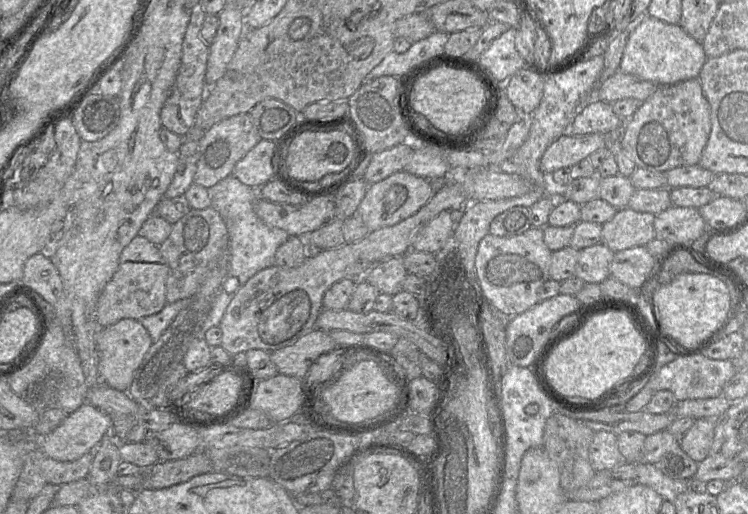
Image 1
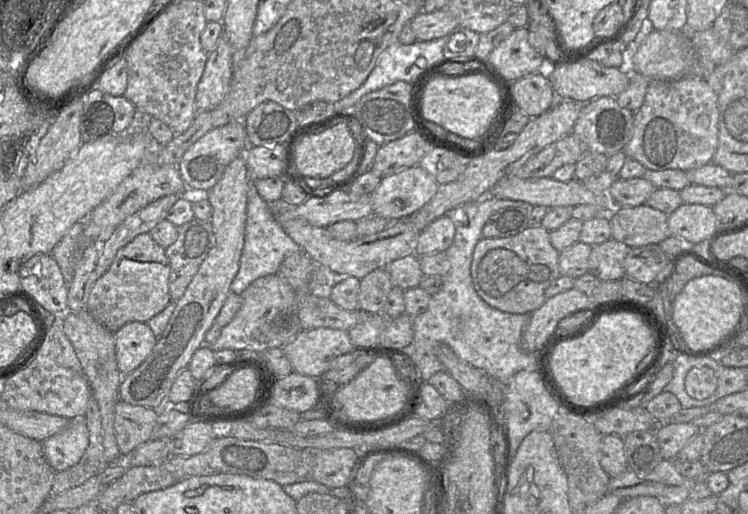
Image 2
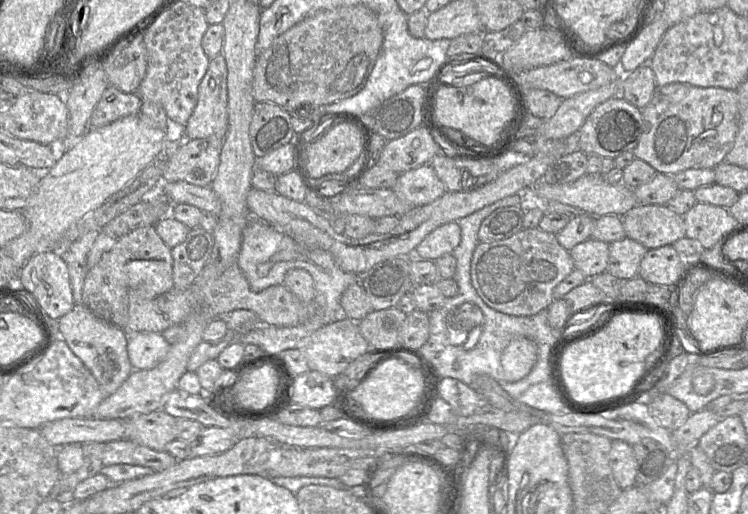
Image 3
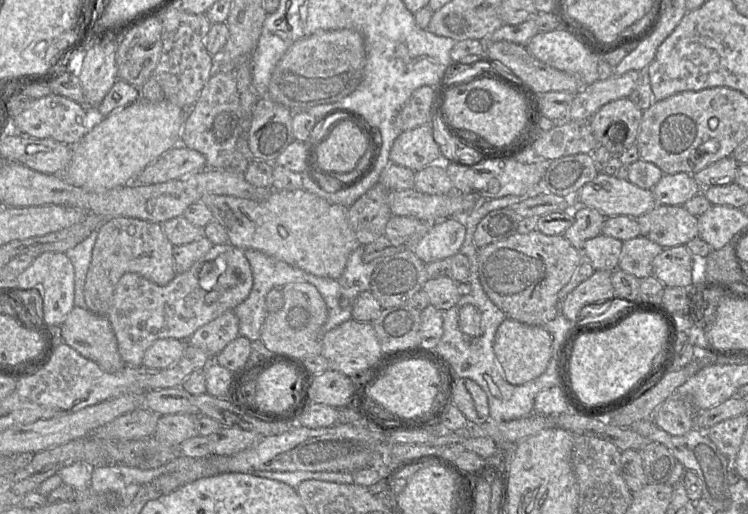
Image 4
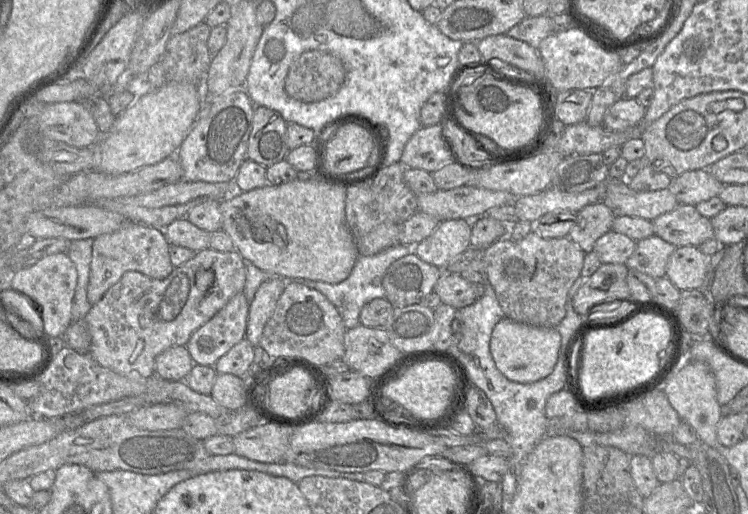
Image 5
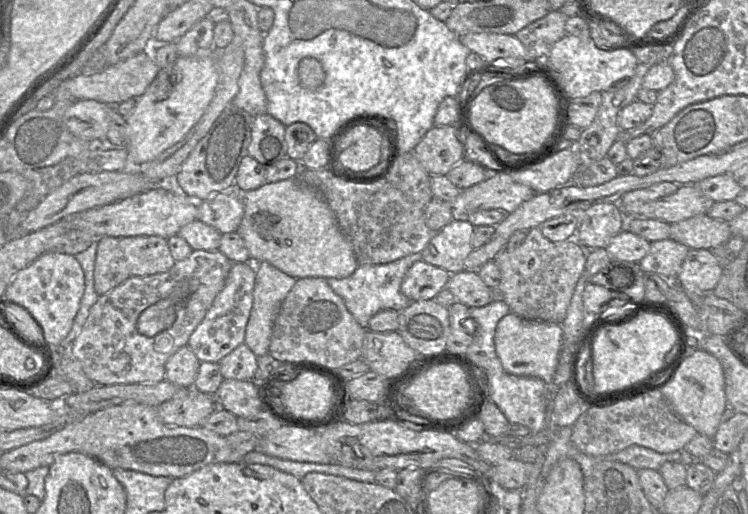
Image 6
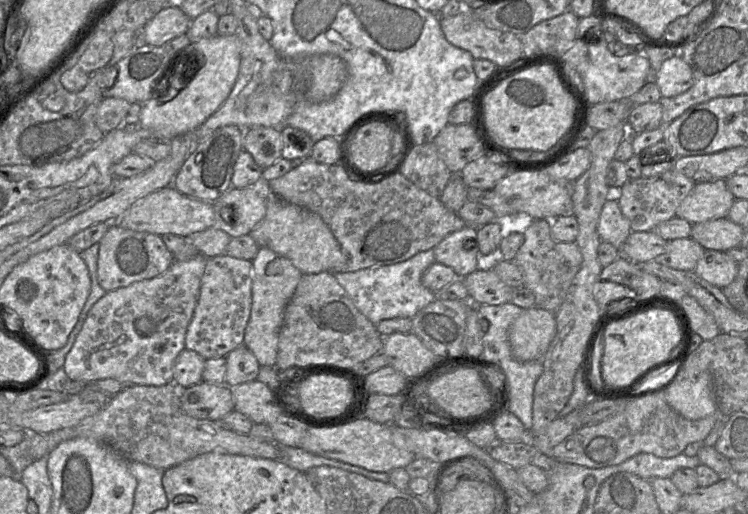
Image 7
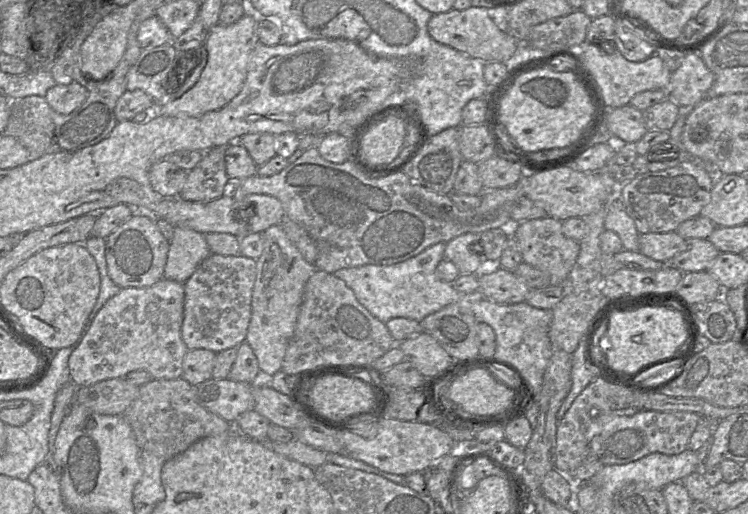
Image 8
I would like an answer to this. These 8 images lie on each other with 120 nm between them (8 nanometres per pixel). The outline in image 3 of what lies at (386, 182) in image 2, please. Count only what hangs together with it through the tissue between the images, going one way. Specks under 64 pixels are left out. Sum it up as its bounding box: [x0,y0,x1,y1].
[392,164,447,207]

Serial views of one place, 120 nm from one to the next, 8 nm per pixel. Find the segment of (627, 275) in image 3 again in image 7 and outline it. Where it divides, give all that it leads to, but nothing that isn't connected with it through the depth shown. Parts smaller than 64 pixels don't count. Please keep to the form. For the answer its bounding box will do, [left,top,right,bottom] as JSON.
[653,238,705,271]

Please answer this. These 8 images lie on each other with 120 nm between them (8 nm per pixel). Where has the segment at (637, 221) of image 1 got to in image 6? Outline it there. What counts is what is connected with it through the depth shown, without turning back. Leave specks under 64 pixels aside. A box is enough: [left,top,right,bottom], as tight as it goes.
[670,214,732,249]

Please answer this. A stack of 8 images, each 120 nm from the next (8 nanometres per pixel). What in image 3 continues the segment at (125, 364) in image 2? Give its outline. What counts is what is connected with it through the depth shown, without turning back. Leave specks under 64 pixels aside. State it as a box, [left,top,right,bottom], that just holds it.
[127,332,170,370]

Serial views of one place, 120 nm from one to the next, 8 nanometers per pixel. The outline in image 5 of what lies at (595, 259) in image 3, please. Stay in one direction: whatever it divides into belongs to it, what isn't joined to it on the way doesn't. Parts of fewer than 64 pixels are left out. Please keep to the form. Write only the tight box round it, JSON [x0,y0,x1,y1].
[593,230,636,264]

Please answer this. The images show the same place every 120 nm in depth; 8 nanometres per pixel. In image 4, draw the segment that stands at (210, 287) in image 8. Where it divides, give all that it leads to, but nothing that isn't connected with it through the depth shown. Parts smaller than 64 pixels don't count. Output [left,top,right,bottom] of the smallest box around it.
[186,310,238,358]

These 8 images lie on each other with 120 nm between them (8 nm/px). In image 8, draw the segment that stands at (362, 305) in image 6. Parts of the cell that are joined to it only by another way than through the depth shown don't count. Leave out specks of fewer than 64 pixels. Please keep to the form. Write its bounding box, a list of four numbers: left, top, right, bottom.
[333,243,462,323]

